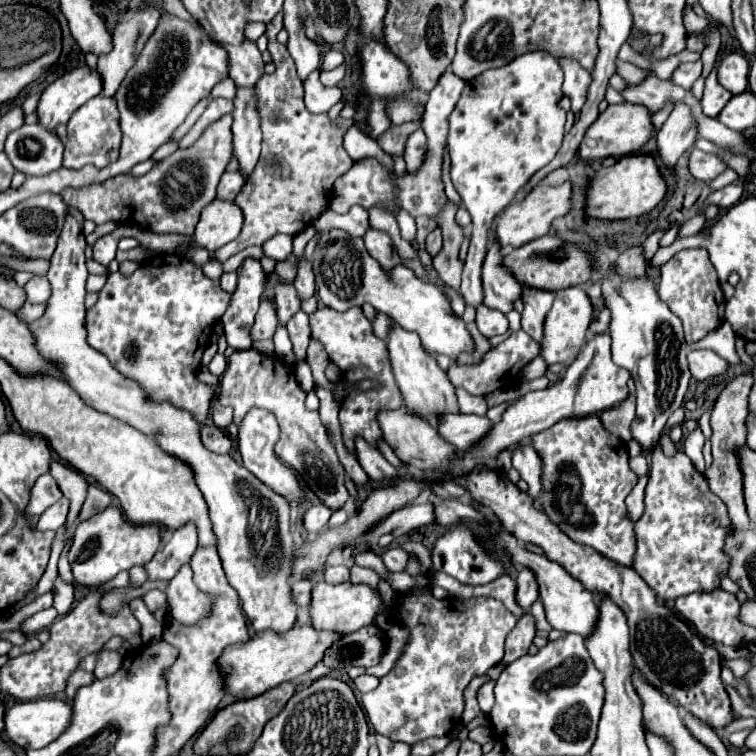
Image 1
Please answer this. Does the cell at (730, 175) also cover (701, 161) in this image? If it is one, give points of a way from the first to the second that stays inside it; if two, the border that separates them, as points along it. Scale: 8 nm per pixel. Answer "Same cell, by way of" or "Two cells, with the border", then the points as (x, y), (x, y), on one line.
Two cells, with the border (709, 182), (711, 182), (713, 179), (716, 179), (717, 175), (722, 174), (722, 172), (724, 172), (724, 170), (726, 170), (727, 167)

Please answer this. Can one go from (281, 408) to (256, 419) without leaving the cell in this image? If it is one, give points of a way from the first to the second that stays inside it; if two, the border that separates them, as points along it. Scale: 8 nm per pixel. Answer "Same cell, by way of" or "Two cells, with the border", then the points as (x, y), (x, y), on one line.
Two cells, with the border (239, 427), (239, 423), (242, 423), (246, 414), (254, 408), (263, 408), (271, 412), (276, 417), (280, 429), (279, 440), (275, 445), (276, 454)

